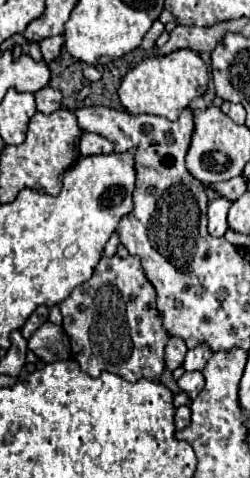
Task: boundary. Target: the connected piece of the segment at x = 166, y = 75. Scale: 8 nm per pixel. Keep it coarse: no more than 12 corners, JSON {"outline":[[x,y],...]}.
{"outline":[[198,53],[148,57],[118,87],[130,115],[178,119],[208,87]]}

